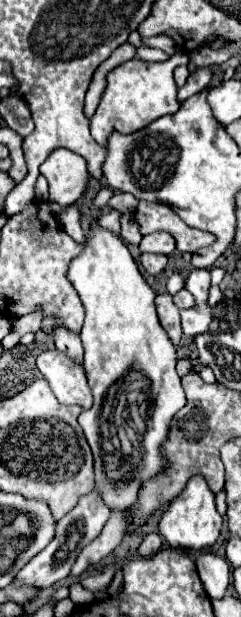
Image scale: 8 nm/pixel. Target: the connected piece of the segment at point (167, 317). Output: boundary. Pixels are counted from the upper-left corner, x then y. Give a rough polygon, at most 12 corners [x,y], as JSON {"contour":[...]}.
{"contour":[[170,294],[156,296],[156,308],[162,328],[172,344],[182,338],[180,310]]}

